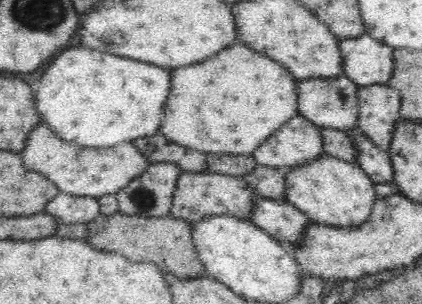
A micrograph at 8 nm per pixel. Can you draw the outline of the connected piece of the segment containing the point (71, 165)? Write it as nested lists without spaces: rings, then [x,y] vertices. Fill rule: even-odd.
[[[46,124],[34,126],[24,144],[26,146],[20,152],[22,166],[26,170],[36,170],[48,180],[52,180],[52,184],[58,186],[60,192],[75,196],[90,196],[98,199],[106,194],[116,194],[118,189],[130,184],[130,180],[140,176],[140,173],[144,172],[150,164],[133,143],[124,142],[108,148],[72,146],[58,140],[58,136],[54,136],[54,132],[46,128]]]

